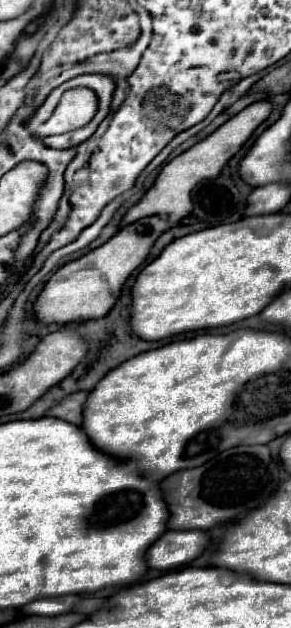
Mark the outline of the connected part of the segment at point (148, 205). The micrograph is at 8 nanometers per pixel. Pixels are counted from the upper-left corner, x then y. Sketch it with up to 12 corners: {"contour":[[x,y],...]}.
{"contour":[[253,102],[157,176],[121,226],[191,212],[191,190],[217,178],[273,104]]}

